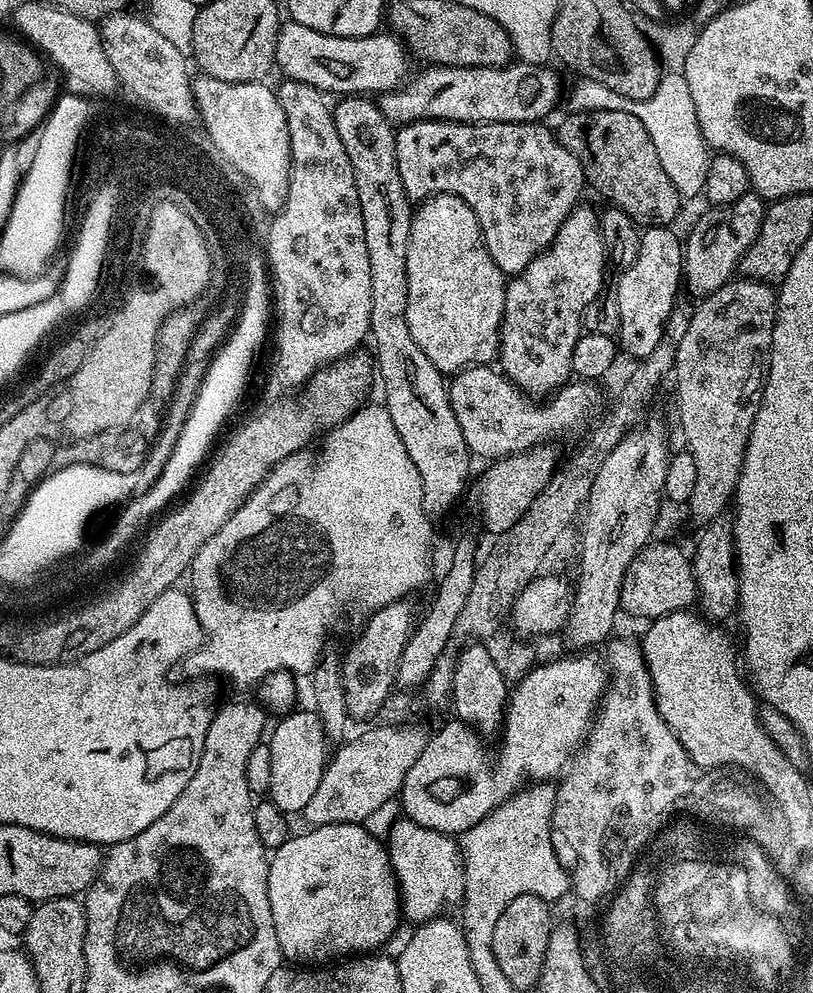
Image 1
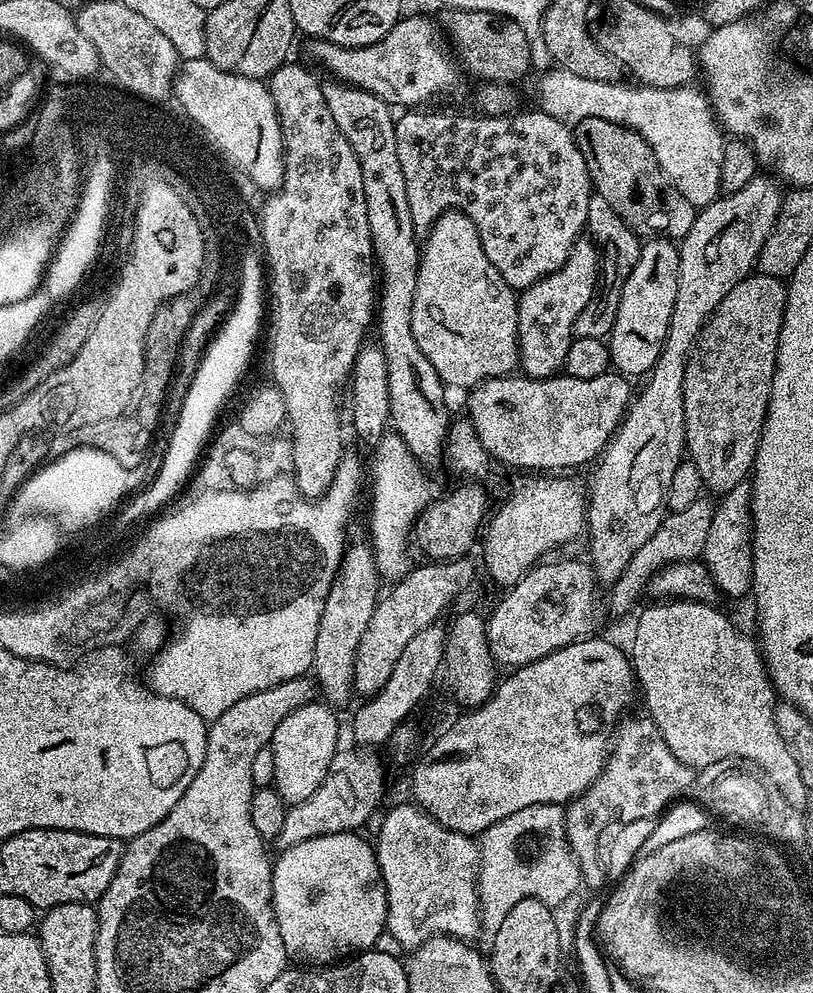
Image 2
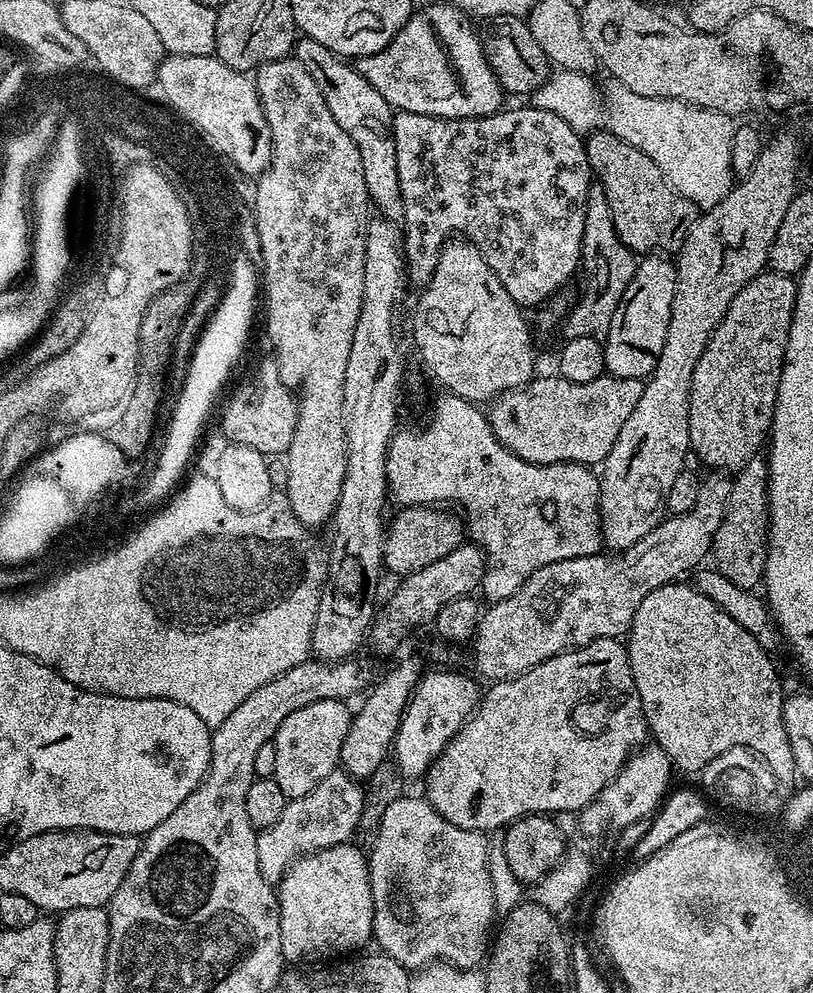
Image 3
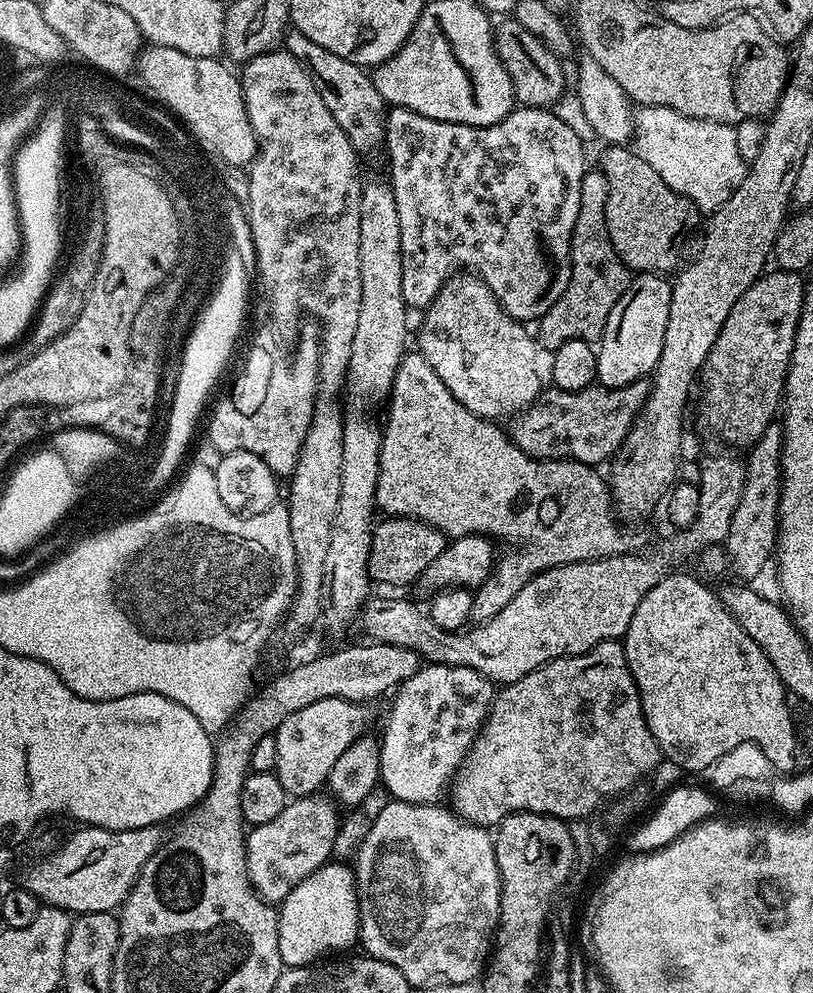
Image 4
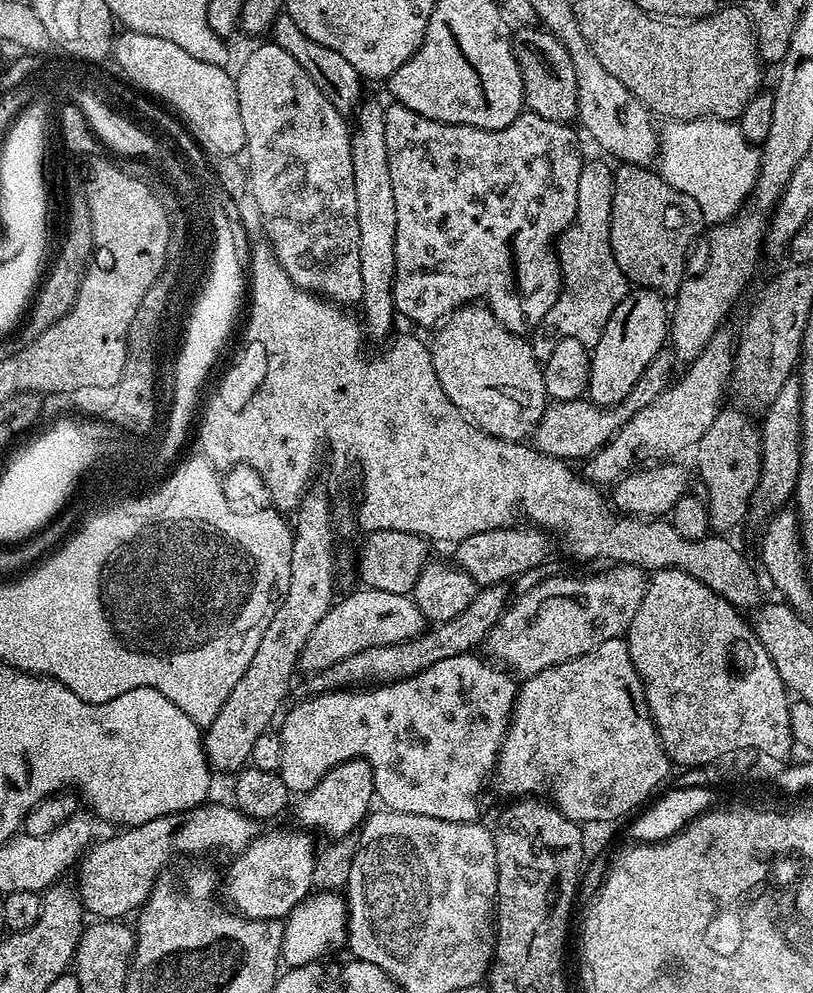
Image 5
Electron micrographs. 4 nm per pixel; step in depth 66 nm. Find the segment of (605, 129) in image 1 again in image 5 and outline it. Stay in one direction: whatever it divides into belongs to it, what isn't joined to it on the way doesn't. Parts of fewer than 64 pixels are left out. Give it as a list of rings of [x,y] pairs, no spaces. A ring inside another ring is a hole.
[[[621,163],[615,169],[615,174],[614,202],[610,214],[610,246],[614,250],[614,262],[618,262],[629,285],[649,288],[665,298],[675,297],[686,279],[684,255],[687,254],[692,239],[699,234],[700,228],[705,227],[702,210],[698,210],[698,202],[694,202],[694,198],[671,188],[659,171],[651,167]]]

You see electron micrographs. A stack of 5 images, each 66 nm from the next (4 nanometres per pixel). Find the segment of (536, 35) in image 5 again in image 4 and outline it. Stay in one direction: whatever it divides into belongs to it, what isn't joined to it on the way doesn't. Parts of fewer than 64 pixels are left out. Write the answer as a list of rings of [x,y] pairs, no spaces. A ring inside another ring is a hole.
[[[514,18],[508,20],[505,24],[497,23],[494,28],[494,39],[496,42],[496,53],[502,62],[502,66],[506,66],[506,74],[510,74],[510,82],[512,89],[516,95],[516,104],[525,108],[548,108],[555,105],[561,96],[565,95],[564,88],[564,68],[561,57],[555,56],[554,53],[546,47],[538,38],[534,38],[534,34],[530,34],[530,30],[526,30],[526,26],[522,26]]]

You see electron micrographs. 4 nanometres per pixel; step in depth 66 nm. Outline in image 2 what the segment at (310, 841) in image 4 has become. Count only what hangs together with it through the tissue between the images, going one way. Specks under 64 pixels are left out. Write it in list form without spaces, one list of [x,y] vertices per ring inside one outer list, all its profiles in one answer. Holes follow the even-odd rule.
[[[337,751],[326,778],[322,778],[322,786],[318,786],[318,790],[314,790],[306,802],[289,807],[282,834],[278,837],[281,849],[326,834],[355,832],[363,829],[370,817],[377,815],[379,808],[376,807],[384,800],[384,768],[378,757],[368,753],[371,751],[356,751],[360,752]]]

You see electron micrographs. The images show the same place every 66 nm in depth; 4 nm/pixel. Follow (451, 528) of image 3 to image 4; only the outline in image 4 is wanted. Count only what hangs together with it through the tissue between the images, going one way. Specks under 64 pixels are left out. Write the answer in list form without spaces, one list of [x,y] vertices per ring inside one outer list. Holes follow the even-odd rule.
[[[390,516],[373,527],[370,542],[368,574],[377,585],[389,584],[392,588],[404,588],[407,584],[415,585],[420,575],[444,552],[449,537],[421,520],[412,520],[409,516]]]

